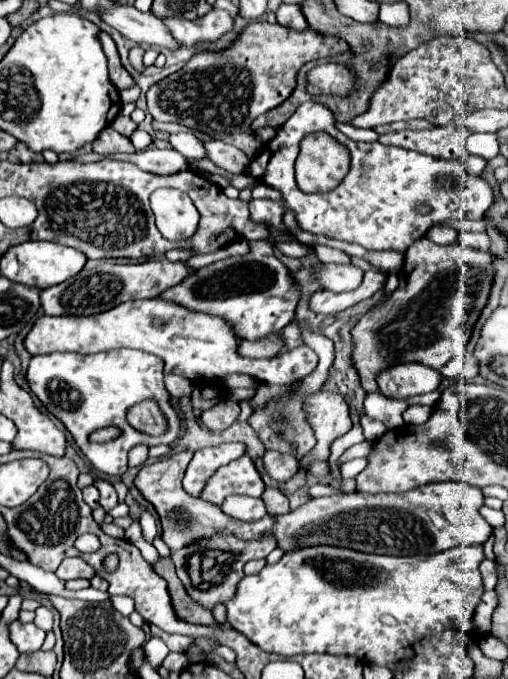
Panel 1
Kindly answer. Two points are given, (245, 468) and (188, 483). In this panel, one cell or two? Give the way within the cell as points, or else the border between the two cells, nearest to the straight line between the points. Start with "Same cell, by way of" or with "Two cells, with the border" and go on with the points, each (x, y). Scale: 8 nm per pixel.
Two cells, with the border (201, 498), (205, 485), (222, 466), (246, 454)

